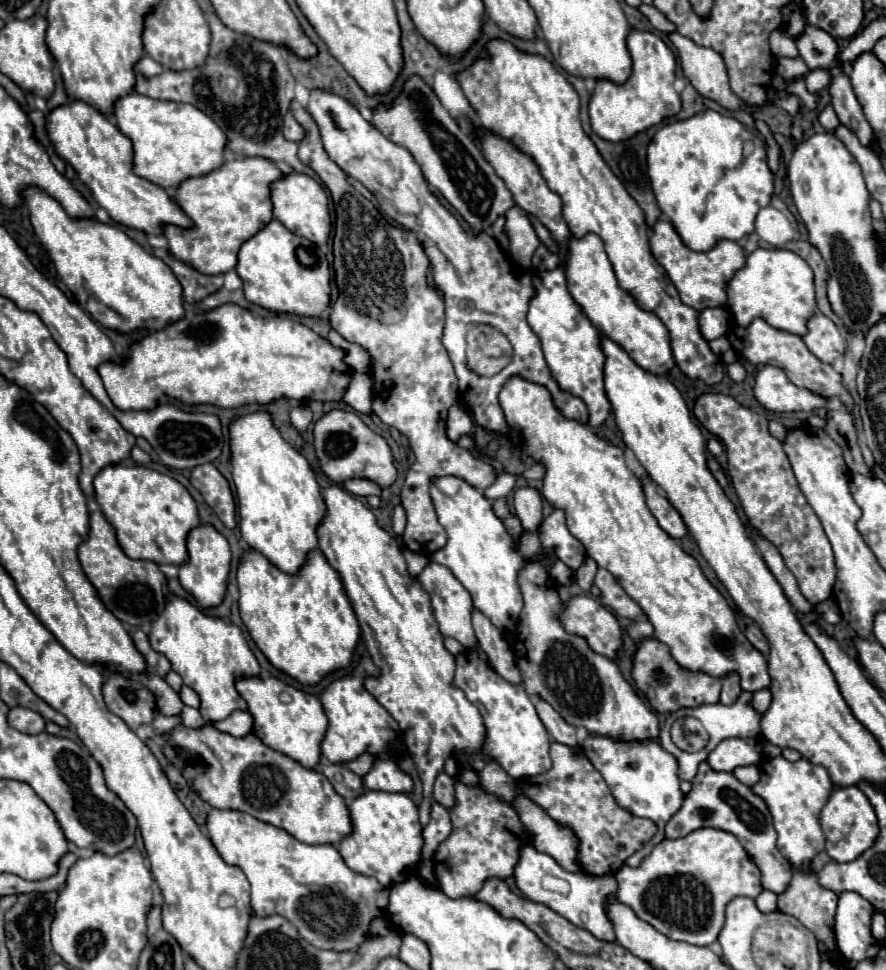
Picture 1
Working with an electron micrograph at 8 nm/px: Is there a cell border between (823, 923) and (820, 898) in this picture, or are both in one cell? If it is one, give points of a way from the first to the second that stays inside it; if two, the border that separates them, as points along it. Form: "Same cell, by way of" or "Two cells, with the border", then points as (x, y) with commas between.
Same cell, by way of (817, 911)

